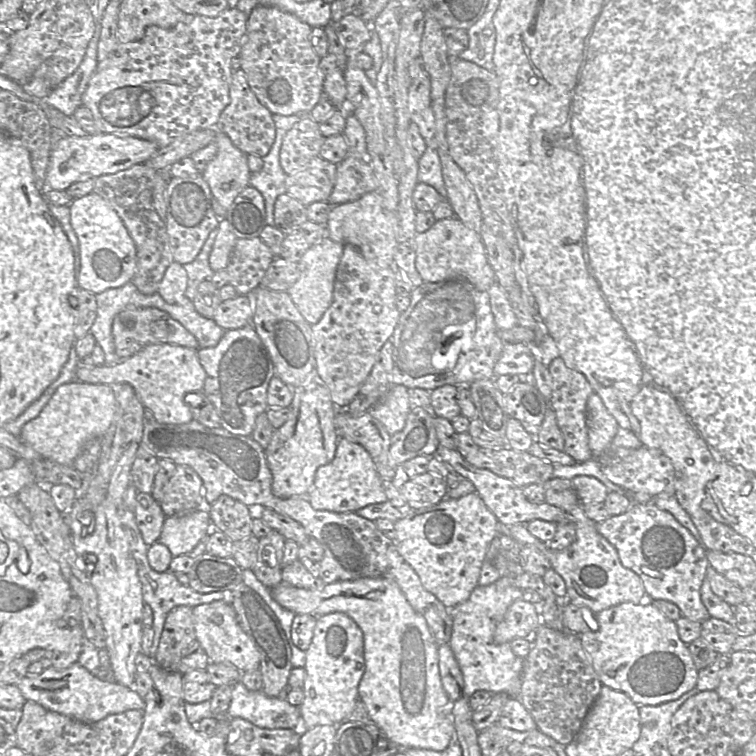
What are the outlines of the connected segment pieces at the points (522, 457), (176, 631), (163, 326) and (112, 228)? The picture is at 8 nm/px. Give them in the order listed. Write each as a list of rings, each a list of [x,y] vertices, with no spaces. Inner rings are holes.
[[[509,447],[482,448],[470,453],[465,460],[480,469],[507,478],[518,487],[545,483],[553,478],[553,464],[528,452],[514,451]]]
[[[177,606],[167,615],[154,663],[168,671],[178,671],[180,660],[196,640],[193,612],[189,606]]]
[[[127,308],[118,313],[112,324],[112,336],[115,353],[120,360],[125,360],[141,351],[146,346],[154,344],[173,344],[199,350],[197,339],[178,321],[166,312],[153,308]]]
[[[96,193],[74,199],[70,207],[71,225],[80,247],[80,271],[77,284],[94,295],[122,287],[136,271],[136,247],[122,219],[111,205]]]

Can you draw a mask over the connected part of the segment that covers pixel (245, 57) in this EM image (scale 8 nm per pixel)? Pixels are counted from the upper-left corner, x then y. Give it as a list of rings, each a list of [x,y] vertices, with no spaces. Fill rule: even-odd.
[[[258,5],[248,16],[239,54],[250,89],[272,114],[309,115],[324,97],[320,59],[311,43],[312,27],[274,6]]]

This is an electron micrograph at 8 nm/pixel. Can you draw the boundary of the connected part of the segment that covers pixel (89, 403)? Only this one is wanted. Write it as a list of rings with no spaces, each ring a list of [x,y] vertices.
[[[80,381],[63,384],[56,389],[40,414],[23,426],[19,438],[42,457],[73,466],[88,442],[104,436],[116,411],[117,401],[111,385]]]

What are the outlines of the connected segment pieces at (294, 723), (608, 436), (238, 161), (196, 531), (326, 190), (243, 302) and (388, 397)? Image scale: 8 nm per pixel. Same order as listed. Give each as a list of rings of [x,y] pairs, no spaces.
[[[242,681],[233,685],[232,699],[227,711],[230,719],[242,718],[265,729],[291,729],[300,736],[305,732],[299,707],[288,703],[287,698],[268,697],[262,690],[250,691]]]
[[[595,392],[587,400],[586,424],[588,445],[593,457],[603,456],[617,434],[619,425]]]
[[[217,131],[217,155],[202,172],[215,200],[229,210],[235,198],[249,186],[251,172],[247,154],[239,150],[223,132]]]
[[[203,507],[166,517],[159,541],[170,550],[173,557],[188,555],[211,529],[213,528],[208,509]]]
[[[320,156],[314,157],[306,166],[286,176],[286,194],[307,207],[314,202],[326,202],[332,192],[337,164]]]
[[[238,295],[232,300],[220,303],[213,321],[224,330],[234,330],[251,324],[253,314],[252,297]]]
[[[394,385],[368,413],[381,422],[391,436],[400,432],[410,413],[408,388]]]

